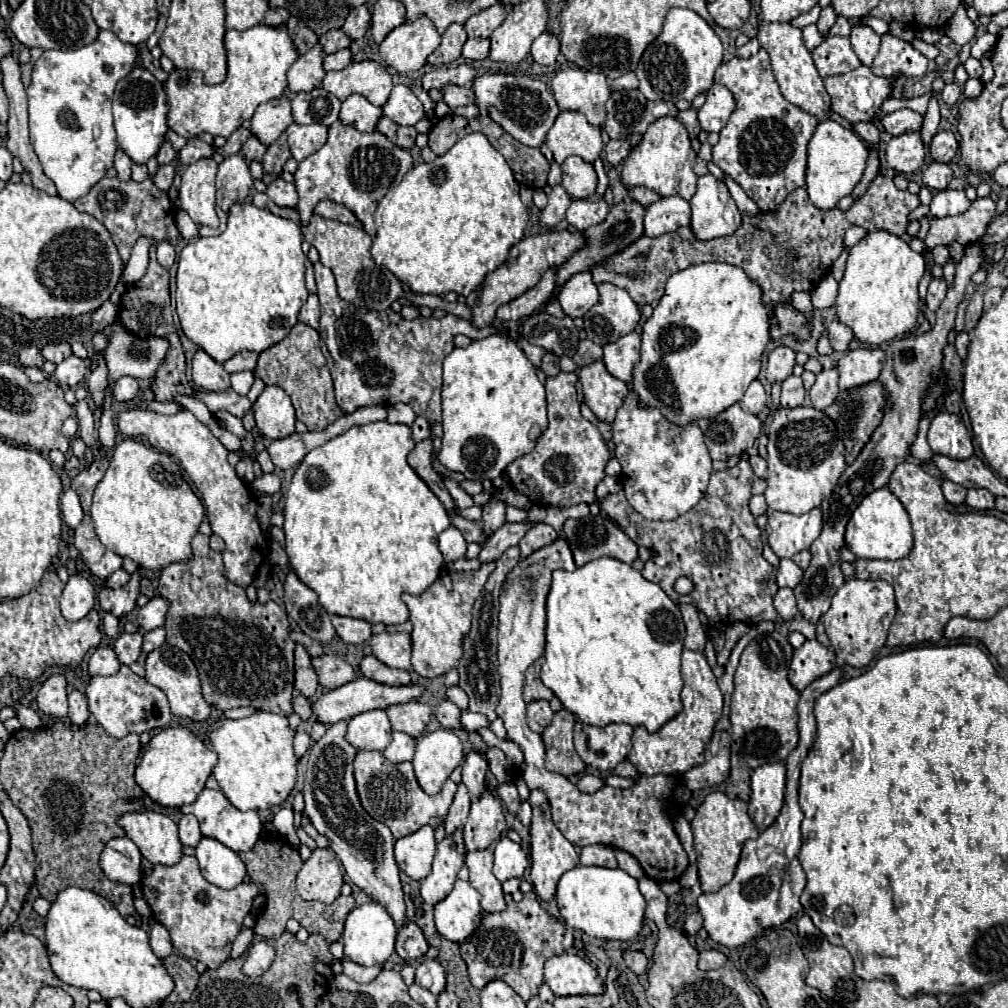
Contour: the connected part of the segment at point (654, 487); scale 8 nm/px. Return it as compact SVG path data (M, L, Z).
M629 393L613 421L613 443L615 457L621 463L619 481L627 501L645 519L671 521L693 509L705 495L713 469L703 433L695 423L687 427L671 425L659 409L639 407L635 393Z

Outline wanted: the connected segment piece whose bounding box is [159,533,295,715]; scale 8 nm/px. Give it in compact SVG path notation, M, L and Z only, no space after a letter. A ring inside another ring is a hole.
M197 533L191 545L193 545L193 559L185 563L167 565L159 577L159 595L169 601L169 611L165 619L167 643L183 649L195 661L203 683L203 697L215 709L227 711L233 707L253 705L259 711L281 713L281 715L293 713L291 697L295 683L293 677L295 643L289 639L289 621L285 609L275 601L269 601L265 605L249 603L245 589L239 585L231 585L231 581L223 577L221 553L209 547L209 537Z

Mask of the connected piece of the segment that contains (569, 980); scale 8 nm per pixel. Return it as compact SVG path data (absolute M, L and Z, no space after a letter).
M555 955L545 963L545 983L557 997L603 993L603 979L579 955Z

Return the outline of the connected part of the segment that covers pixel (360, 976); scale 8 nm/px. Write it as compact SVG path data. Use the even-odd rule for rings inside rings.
M343 959L341 963L343 963L343 973L345 973L349 979L357 981L357 983L371 983L371 981L381 973L381 969L383 969L381 965L375 965L375 967L355 965L353 961L347 961L347 959Z

